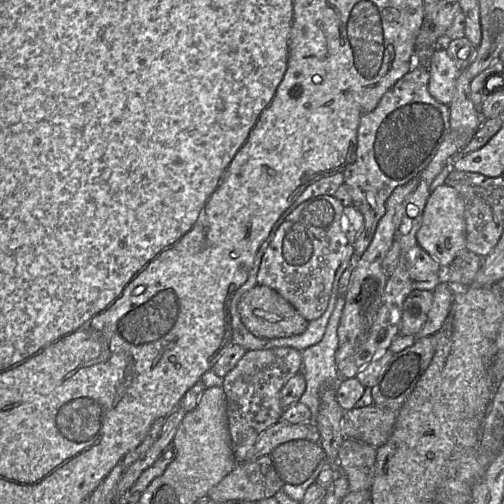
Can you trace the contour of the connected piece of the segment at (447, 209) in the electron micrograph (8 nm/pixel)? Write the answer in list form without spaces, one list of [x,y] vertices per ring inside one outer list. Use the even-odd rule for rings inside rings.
[[[443,184],[430,193],[416,239],[418,245],[435,259],[442,268],[447,268],[465,250],[466,222],[464,202],[455,188]]]

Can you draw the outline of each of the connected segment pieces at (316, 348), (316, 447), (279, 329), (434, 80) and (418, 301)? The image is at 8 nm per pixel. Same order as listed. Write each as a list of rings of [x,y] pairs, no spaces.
[[[338,296],[322,340],[302,351],[302,372],[306,387],[300,402],[310,409],[312,421],[316,420],[319,413],[320,392],[325,388],[333,388],[336,393],[344,380],[335,362],[339,343],[337,330],[344,306],[344,296]]]
[[[297,439],[276,447],[270,454],[273,465],[284,483],[300,485],[310,478],[318,465],[324,465],[327,455],[319,442],[308,439]]]
[[[256,285],[240,299],[238,312],[247,330],[259,338],[283,338],[303,333],[308,321],[278,292]]]
[[[444,41],[434,50],[429,60],[428,90],[431,96],[440,103],[449,106],[460,72],[461,69],[446,51]]]
[[[414,289],[405,299],[399,325],[399,335],[416,336],[424,326],[433,304],[433,292]]]

